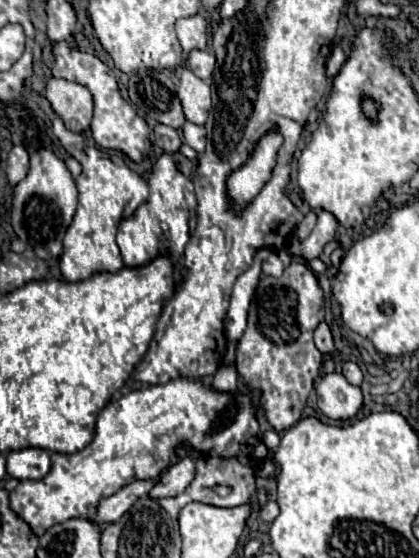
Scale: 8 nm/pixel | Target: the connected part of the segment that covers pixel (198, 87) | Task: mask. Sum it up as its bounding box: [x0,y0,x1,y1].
[178,69,212,125]

